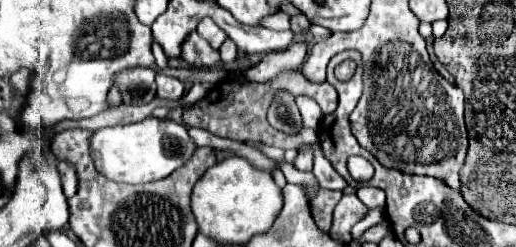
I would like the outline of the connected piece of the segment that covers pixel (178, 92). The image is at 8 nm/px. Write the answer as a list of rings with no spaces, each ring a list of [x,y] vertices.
[[[163,73],[157,75],[157,97],[159,99],[169,99],[169,101],[177,101],[185,95],[185,85],[175,79],[175,77],[167,77]]]

